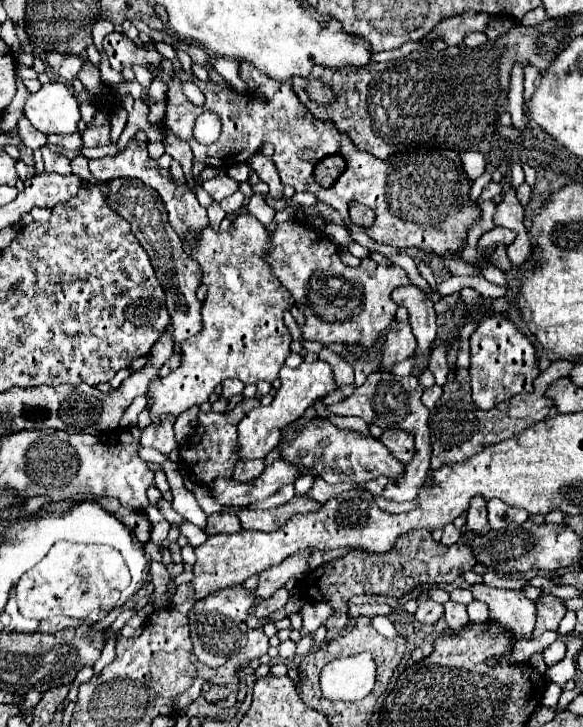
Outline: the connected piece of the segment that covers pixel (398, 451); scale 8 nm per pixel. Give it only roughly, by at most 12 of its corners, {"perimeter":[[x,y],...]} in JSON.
{"perimeter":[[387,429],[379,441],[401,463],[413,457],[413,435]]}

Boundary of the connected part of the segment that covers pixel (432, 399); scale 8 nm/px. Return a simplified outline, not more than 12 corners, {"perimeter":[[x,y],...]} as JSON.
{"perimeter":[[433,385],[423,391],[421,403],[433,409],[439,397],[441,387]]}

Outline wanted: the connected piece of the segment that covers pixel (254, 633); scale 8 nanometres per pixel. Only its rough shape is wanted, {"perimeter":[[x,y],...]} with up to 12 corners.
{"perimeter":[[249,629],[247,645],[239,651],[239,667],[259,659],[269,649],[261,629]]}

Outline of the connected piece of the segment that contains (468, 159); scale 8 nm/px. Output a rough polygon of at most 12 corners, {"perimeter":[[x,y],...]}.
{"perimeter":[[473,151],[461,153],[465,175],[475,181],[485,171],[485,157]]}

